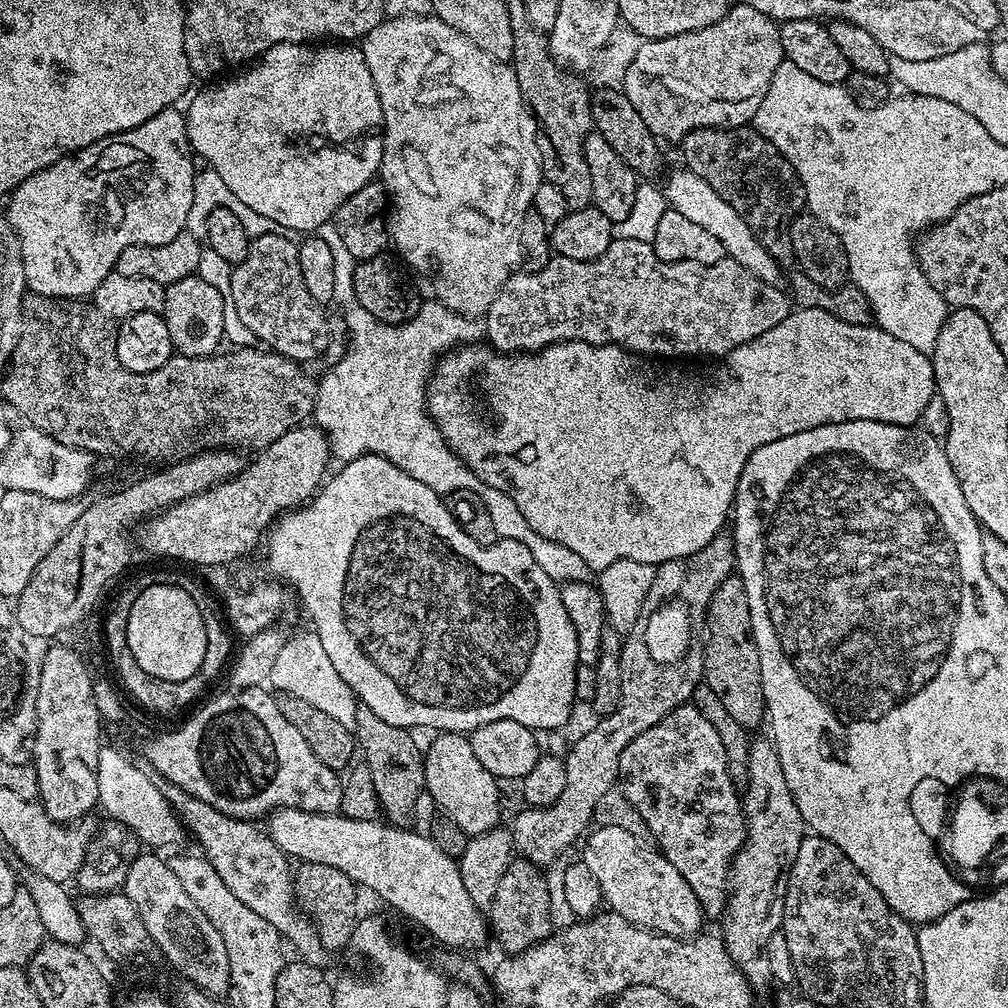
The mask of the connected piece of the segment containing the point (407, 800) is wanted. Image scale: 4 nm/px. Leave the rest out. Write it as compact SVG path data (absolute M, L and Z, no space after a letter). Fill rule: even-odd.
M357 703L354 714L354 735L359 751L364 752L363 767L370 770L370 778L374 778L374 792L378 794L380 811L383 819L396 828L408 828L412 824L412 815L420 804L420 795L425 795L424 787L424 758L422 748L416 745L416 740L411 731L398 726L390 726L390 722L382 722L374 710L370 710L365 704Z

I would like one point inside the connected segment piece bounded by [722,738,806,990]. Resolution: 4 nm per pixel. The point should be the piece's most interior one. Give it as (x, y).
(760, 871)

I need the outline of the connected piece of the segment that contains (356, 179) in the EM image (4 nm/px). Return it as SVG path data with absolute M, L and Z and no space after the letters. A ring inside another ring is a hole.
M309 42L307 44L275 44L270 50L266 50L261 54L255 62L249 63L247 67L240 72L237 76L225 75L223 78L217 79L209 88L204 88L192 101L189 102L188 108L186 107L186 119L188 122L188 143L191 144L193 153L197 157L200 156L205 160L207 167L211 171L218 174L218 178L222 178L222 182L226 182L226 186L230 186L230 191L236 195L241 202L246 202L246 206L250 206L250 210L254 210L254 214L262 214L262 218L270 218L274 222L280 224L281 229L288 230L293 228L296 232L304 232L300 234L312 234L324 223L331 221L335 217L338 206L342 206L342 202L346 202L346 198L350 198L358 190L362 190L368 184L373 183L377 179L380 163L382 162L382 150L384 145L382 143L381 132L384 127L384 115L382 114L382 102L378 98L378 90L374 86L374 78L370 78L370 66L366 66L366 58L364 57L363 47L357 46L352 42Z

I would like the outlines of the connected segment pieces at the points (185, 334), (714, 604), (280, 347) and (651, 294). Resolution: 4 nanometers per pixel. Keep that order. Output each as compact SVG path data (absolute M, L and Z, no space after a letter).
M200 274L187 276L165 287L162 315L170 330L170 342L179 355L210 356L219 349L216 347L224 336L224 308L226 312L226 296L221 289L220 292Z
M733 574L718 586L714 598L708 604L706 617L706 643L704 645L704 679L719 701L733 725L743 730L756 728L766 720L766 705L762 690L762 666L758 646L752 637L750 602L746 586L739 575Z
M273 234L258 236L251 241L246 258L241 264L231 269L232 277L228 280L227 295L230 297L230 308L236 311L240 324L248 332L253 332L261 340L265 349L289 356L297 362L316 360L328 348L328 316L321 305L306 290L300 265L300 246L294 239L287 240L287 235Z
M613 239L612 244L606 250L606 254L602 254L593 260L575 260L574 258L553 255L542 270L537 272L513 271L507 282L502 286L502 290L494 298L492 305L488 307L486 313L488 336L486 336L486 340L497 352L511 352L513 354L539 352L547 344L557 344L563 340L581 340L591 344L616 344L620 348L626 348L628 351L635 352L644 358L652 358L648 356L712 356L711 358L719 358L730 350L734 350L738 346L766 334L766 330L778 326L778 322L786 319L789 311L790 296L783 287L762 282L762 278L754 278L754 274L750 274L750 270L746 270L738 262L727 258L722 262L714 262L713 264L662 262L662 258L658 258L658 254L654 254L651 244L638 242L637 240Z

